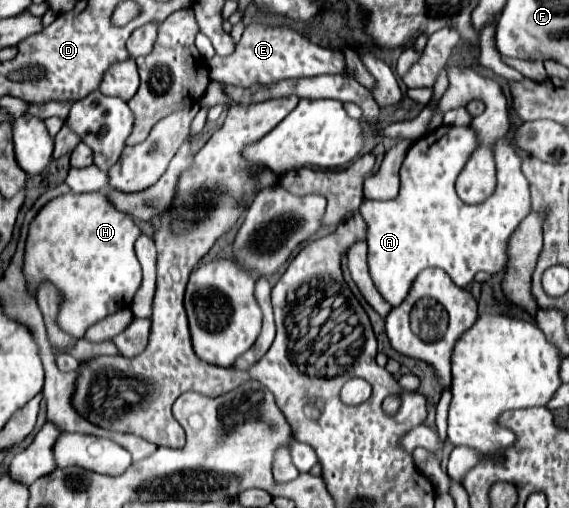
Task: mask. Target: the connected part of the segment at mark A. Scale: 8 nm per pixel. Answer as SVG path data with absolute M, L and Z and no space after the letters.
M439 126L437 130L433 130L423 140L419 140L409 148L407 158L401 166L401 190L397 198L387 202L366 198L363 200L359 212L363 214L363 218L367 218L367 224L369 224L369 230L367 230L369 272L375 286L391 306L399 306L405 300L417 274L425 268L445 270L449 278L461 288L465 288L473 280L473 276L481 270L489 274L497 274L505 268L507 238L511 238L515 226L529 214L529 206L531 206L529 182L521 172L521 158L517 150L509 144L507 138L503 138L495 146L499 182L493 196L477 206L465 204L455 192L455 178L463 170L475 146L477 146L477 138L469 126Z

